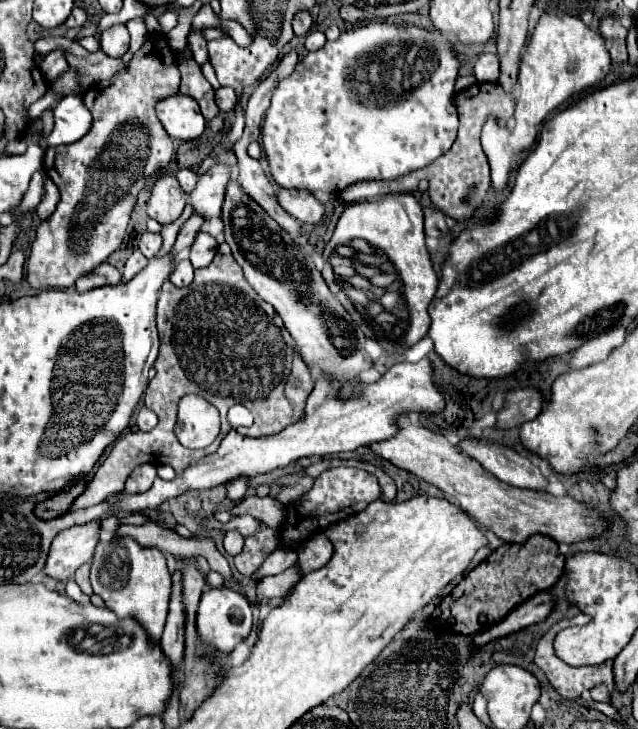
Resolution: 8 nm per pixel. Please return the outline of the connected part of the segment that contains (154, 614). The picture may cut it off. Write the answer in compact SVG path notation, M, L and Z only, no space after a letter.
M133 538L101 540L95 548L89 578L93 592L103 598L109 610L113 610L119 618L135 616L155 642L161 638L169 610L171 574L167 570L165 556L157 548L139 546Z

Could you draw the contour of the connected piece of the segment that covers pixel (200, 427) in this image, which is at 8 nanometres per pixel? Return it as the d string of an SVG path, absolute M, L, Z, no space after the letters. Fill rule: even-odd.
M183 396L177 416L175 436L185 440L191 450L207 448L219 434L219 412L201 396Z

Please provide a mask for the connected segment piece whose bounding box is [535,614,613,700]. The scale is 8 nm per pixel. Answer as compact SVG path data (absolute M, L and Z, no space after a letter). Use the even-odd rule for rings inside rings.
M577 614L575 618L571 620L561 620L557 624L553 624L545 634L543 638L539 640L537 644L537 654L535 654L535 664L545 672L545 676L549 678L551 686L563 696L563 698L579 698L583 690L591 690L593 686L597 684L605 684L605 686L611 686L611 666L613 666L613 660L607 660L603 664L597 664L597 666L581 666L581 668L573 668L569 664L565 664L563 660L559 660L553 652L553 640L557 636L557 632L561 632L563 628L569 628L569 626L581 626L581 624L587 624L591 618L587 618L585 614Z

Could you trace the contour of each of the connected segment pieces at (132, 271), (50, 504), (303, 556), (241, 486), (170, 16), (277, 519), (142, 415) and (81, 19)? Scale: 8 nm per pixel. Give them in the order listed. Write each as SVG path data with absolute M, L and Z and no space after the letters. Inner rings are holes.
M133 250L131 256L127 258L127 264L125 264L125 270L123 270L123 282L129 282L139 270L143 270L147 266L147 258L139 252L139 250Z
M73 484L73 486L65 488L65 490L61 490L61 492L57 492L55 496L51 496L51 498L47 498L45 502L37 504L35 514L37 514L41 520L51 520L51 518L55 518L55 516L63 516L63 514L69 510L69 506L75 502L75 498L77 498L85 488L87 488L87 484Z
M325 534L319 536L311 536L301 548L299 548L299 560L297 564L301 566L301 574L319 570L321 566L325 566L331 556L333 556L333 544L329 542L329 538Z
M237 478L235 482L229 482L225 484L227 486L227 498L237 502L245 496L245 490L247 490L247 478Z
M165 12L163 16L159 16L159 24L161 24L161 28L163 28L163 32L169 32L169 30L173 30L177 24L179 24L179 16L177 16L177 12Z
M245 496L229 512L231 514L251 514L253 518L269 524L273 530L281 530L281 524L283 524L283 518L285 518L285 508L271 496L267 496L267 498Z
M141 406L139 412L137 412L137 426L139 426L139 430L145 430L145 432L147 432L147 430L151 430L155 424L157 424L157 414L155 414L153 410Z
M75 6L73 12L71 12L71 16L67 18L65 26L67 26L67 28L81 28L85 22L87 22L87 12L85 12L83 8Z

